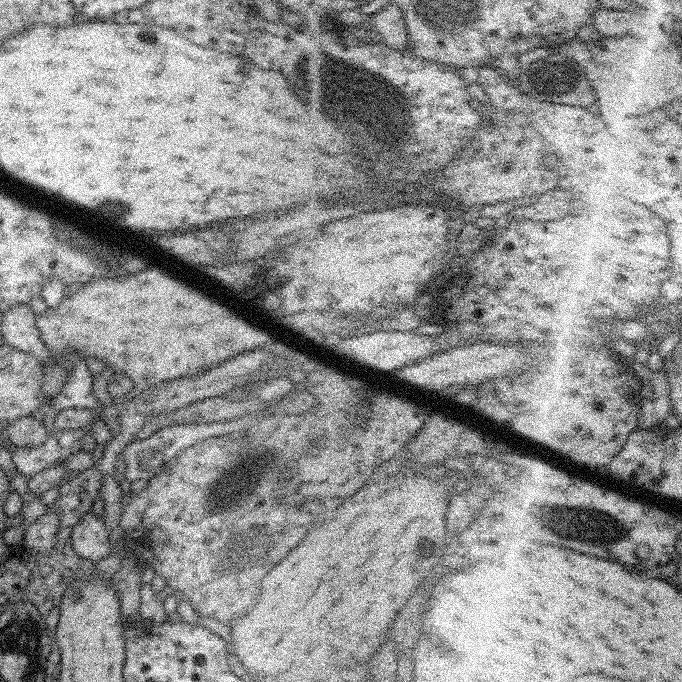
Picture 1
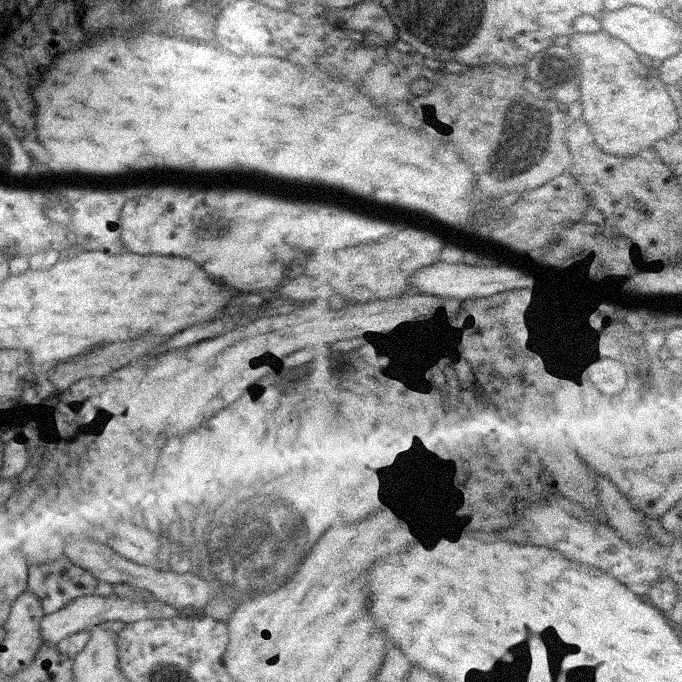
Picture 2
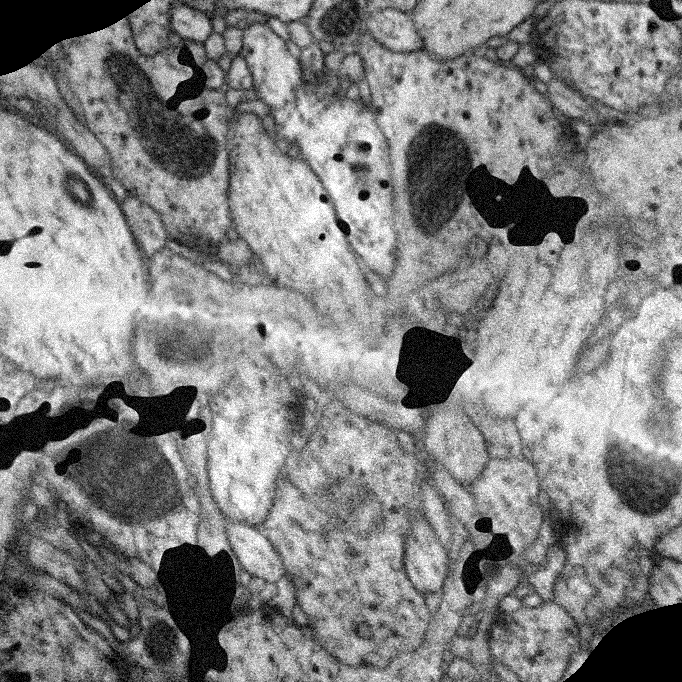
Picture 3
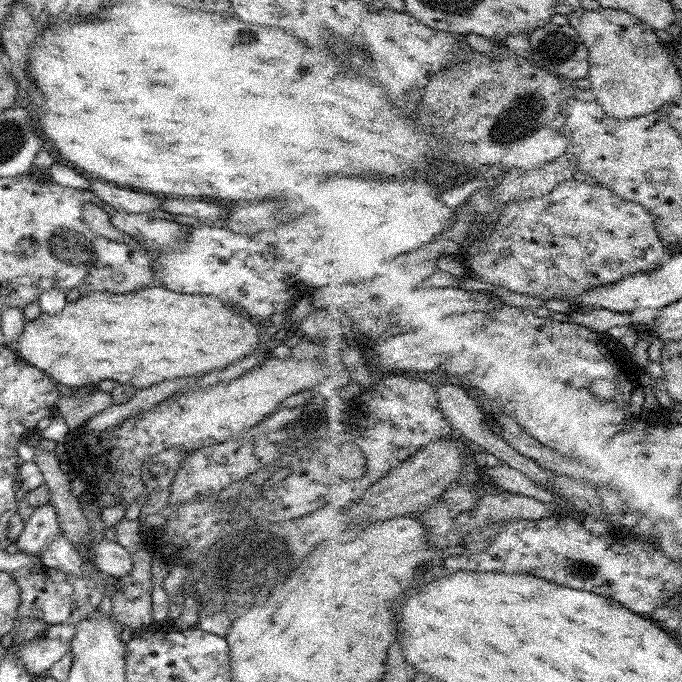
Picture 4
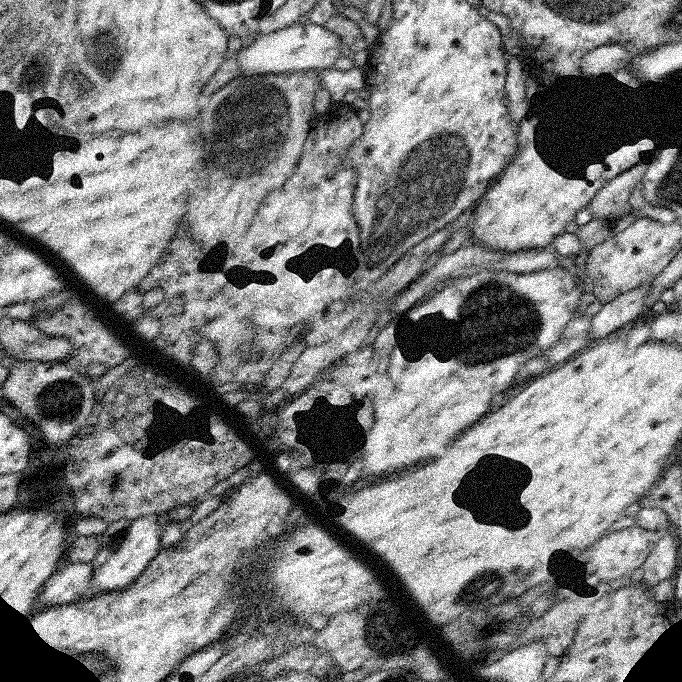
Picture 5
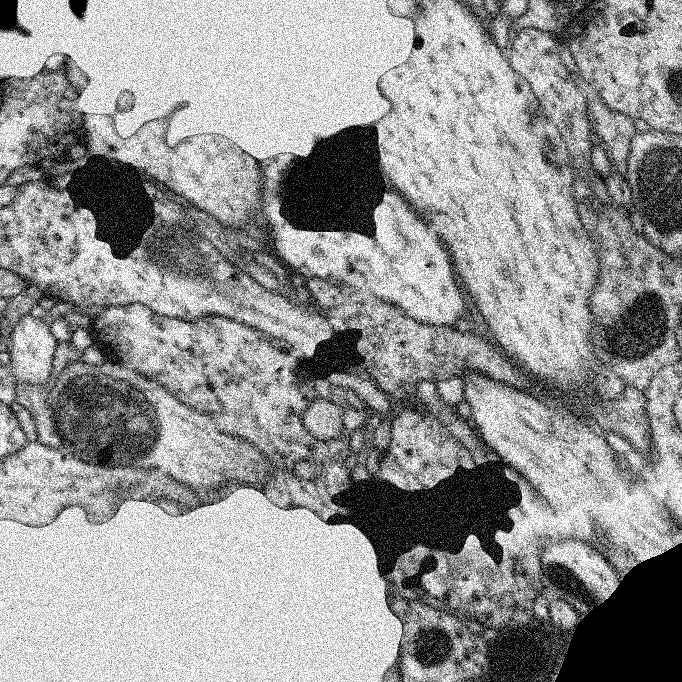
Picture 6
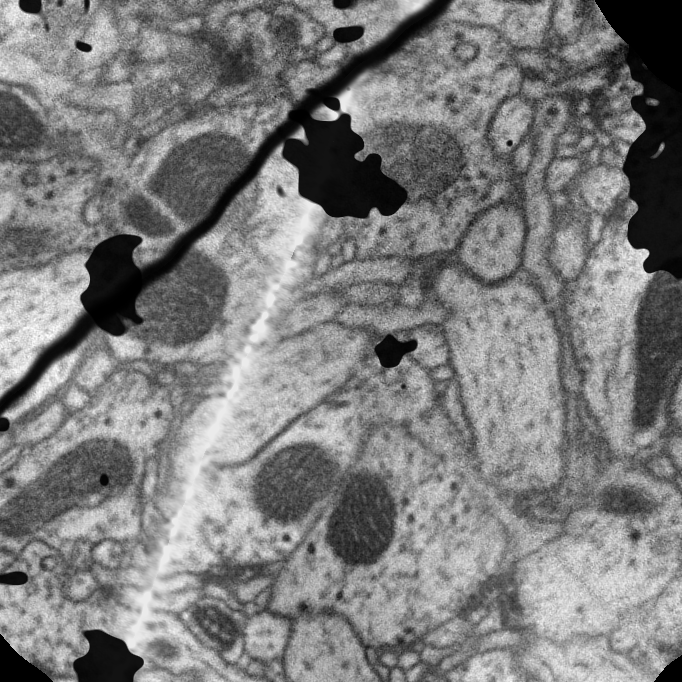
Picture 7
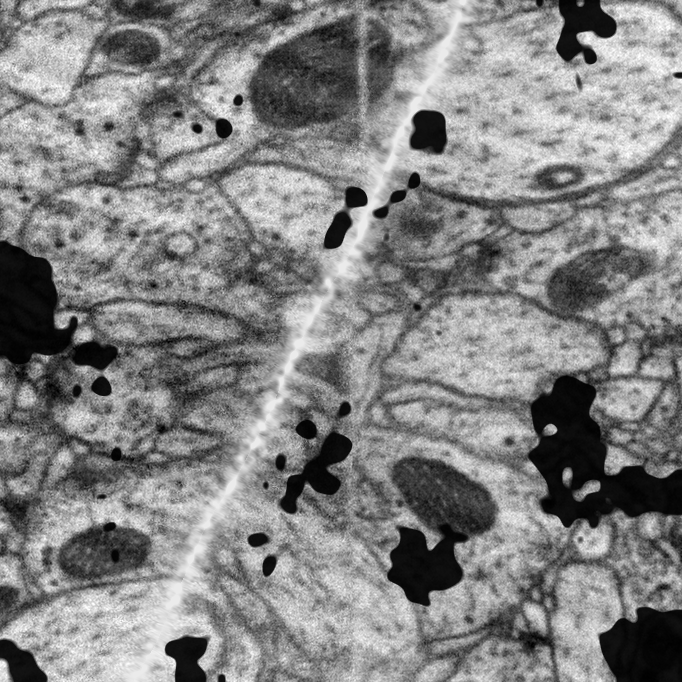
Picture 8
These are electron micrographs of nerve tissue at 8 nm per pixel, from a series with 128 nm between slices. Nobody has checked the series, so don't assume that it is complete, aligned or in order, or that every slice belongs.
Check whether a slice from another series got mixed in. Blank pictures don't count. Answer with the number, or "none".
none

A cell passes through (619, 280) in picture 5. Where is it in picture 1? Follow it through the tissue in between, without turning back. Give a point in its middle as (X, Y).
(17, 216)

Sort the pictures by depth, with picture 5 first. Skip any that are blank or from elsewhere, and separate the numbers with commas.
5, 6, 2, 4, 1, 8, 3, 7

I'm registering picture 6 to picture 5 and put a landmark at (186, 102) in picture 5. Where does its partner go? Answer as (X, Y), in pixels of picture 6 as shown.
(78, 481)

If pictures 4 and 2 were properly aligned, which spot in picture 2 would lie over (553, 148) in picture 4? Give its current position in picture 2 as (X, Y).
(547, 181)

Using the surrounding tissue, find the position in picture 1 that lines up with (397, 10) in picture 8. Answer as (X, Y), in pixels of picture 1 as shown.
(281, 44)

